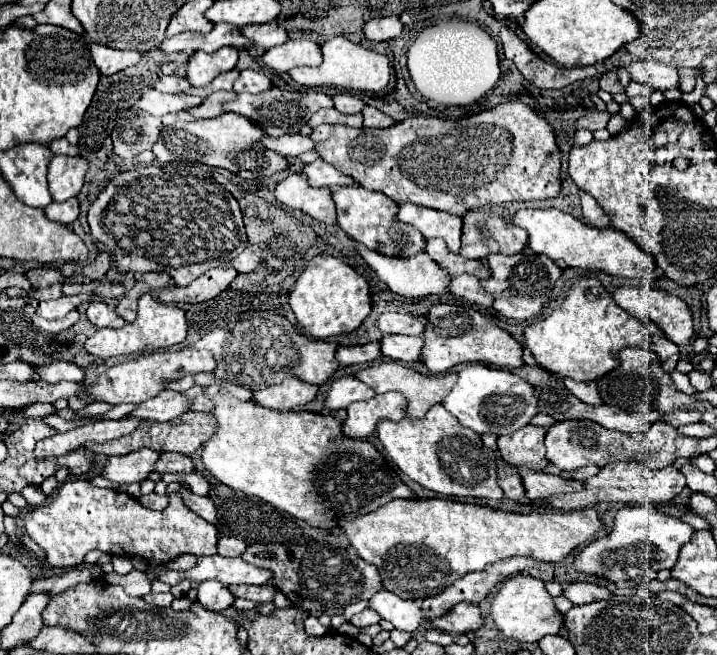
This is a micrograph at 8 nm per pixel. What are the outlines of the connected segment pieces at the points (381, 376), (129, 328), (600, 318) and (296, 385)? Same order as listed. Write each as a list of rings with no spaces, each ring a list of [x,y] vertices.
[[[395,361],[389,363],[381,363],[381,365],[373,365],[373,367],[365,367],[361,371],[355,373],[355,377],[359,381],[363,381],[365,385],[369,385],[375,393],[387,393],[387,391],[399,391],[405,399],[407,399],[407,415],[409,417],[423,417],[425,411],[435,405],[441,403],[441,399],[445,397],[445,393],[449,393],[449,389],[455,385],[457,375],[455,373],[443,373],[443,375],[421,375],[409,367],[403,367]]]
[[[149,293],[139,297],[139,313],[133,323],[127,323],[119,329],[97,329],[93,337],[85,341],[85,349],[101,359],[117,357],[117,355],[127,355],[127,353],[143,353],[143,351],[153,351],[153,349],[167,349],[171,345],[183,343],[187,335],[187,321],[185,313],[175,307],[175,305],[165,305],[155,301]]]
[[[579,279],[567,291],[565,301],[543,321],[531,323],[523,331],[523,347],[531,351],[537,363],[561,377],[575,381],[593,381],[617,367],[617,353],[623,347],[643,347],[657,353],[661,367],[669,373],[679,361],[679,349],[653,323],[641,323],[621,309],[599,279]]]
[[[287,377],[279,385],[271,385],[263,391],[255,391],[253,401],[267,409],[289,411],[293,407],[301,407],[313,401],[317,395],[317,389],[319,389],[317,385],[309,385],[297,377]]]

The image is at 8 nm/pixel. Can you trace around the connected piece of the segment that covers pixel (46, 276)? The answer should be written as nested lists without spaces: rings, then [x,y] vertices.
[[[35,267],[25,273],[25,277],[31,281],[33,289],[43,289],[53,283],[65,283],[65,277],[61,275],[59,269],[53,267]]]

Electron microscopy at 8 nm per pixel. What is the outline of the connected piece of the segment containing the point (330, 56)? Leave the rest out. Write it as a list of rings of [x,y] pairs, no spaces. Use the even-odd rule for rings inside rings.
[[[333,37],[329,39],[323,47],[323,63],[319,67],[295,67],[289,71],[291,79],[297,85],[305,87],[321,87],[321,85],[331,85],[331,87],[343,87],[343,89],[353,89],[353,91],[383,91],[389,83],[391,67],[389,59],[385,55],[379,55],[375,51],[367,51],[355,43],[351,43],[345,37]]]

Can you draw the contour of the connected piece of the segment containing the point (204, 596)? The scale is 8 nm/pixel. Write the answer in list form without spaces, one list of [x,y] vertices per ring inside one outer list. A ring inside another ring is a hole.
[[[203,581],[197,589],[197,601],[209,611],[225,611],[233,603],[233,595],[219,581]]]

